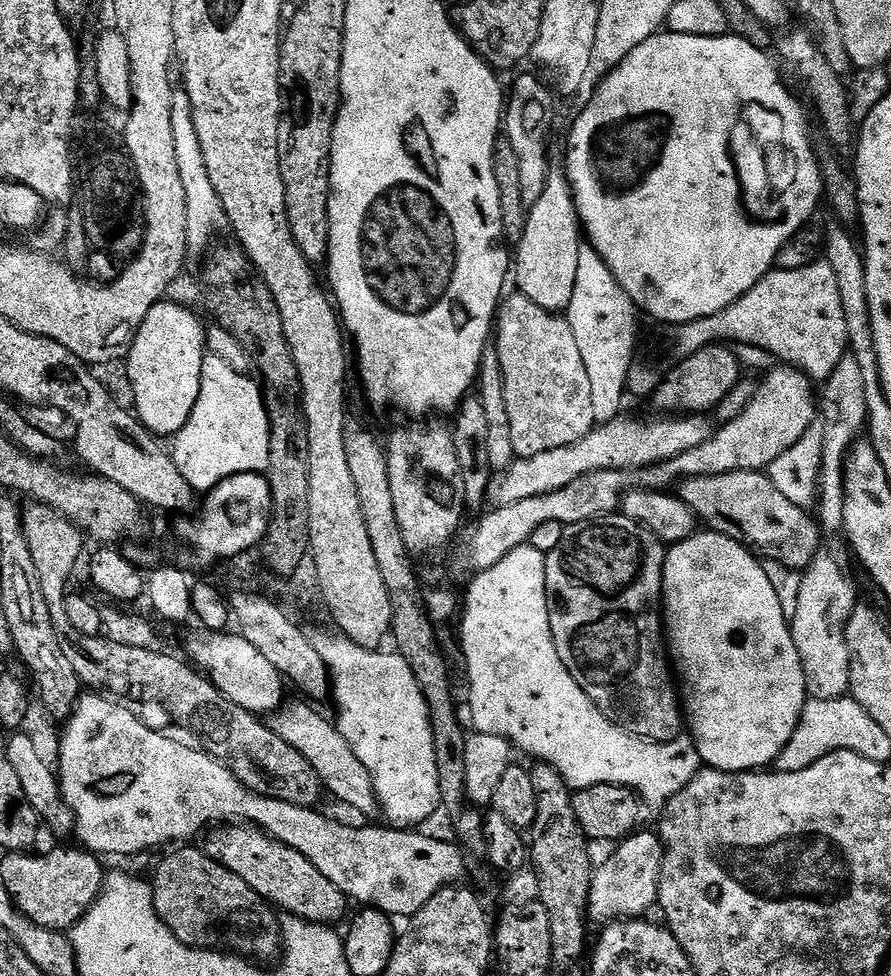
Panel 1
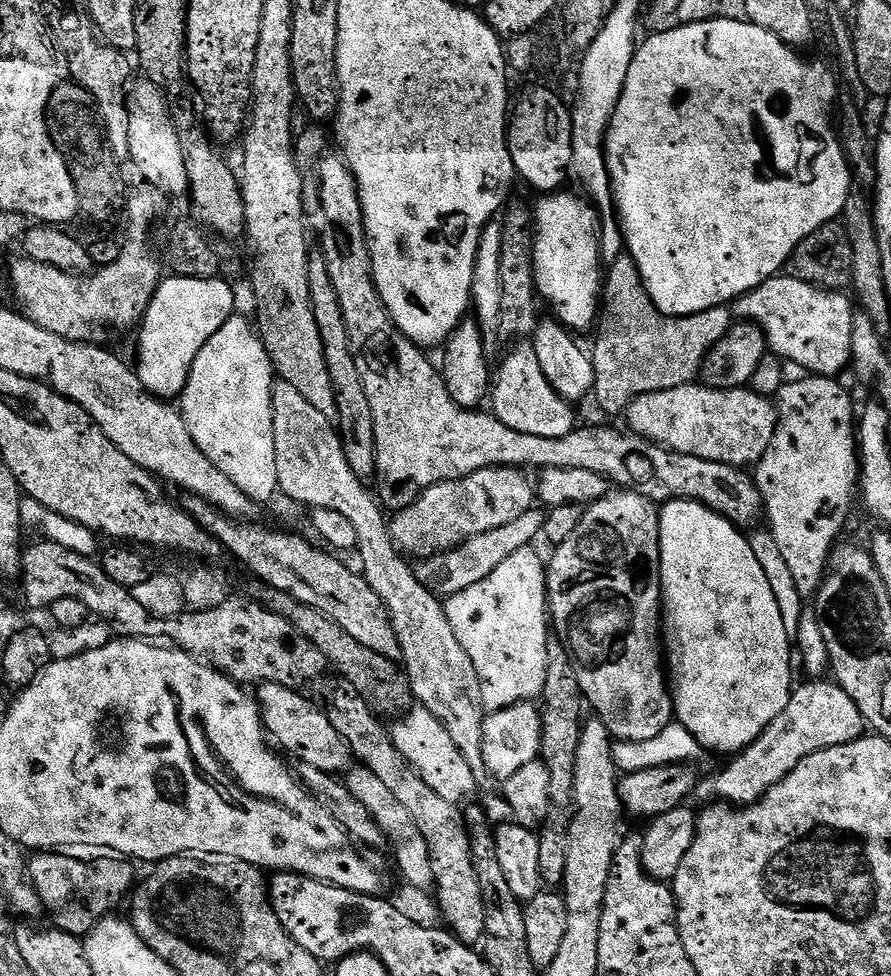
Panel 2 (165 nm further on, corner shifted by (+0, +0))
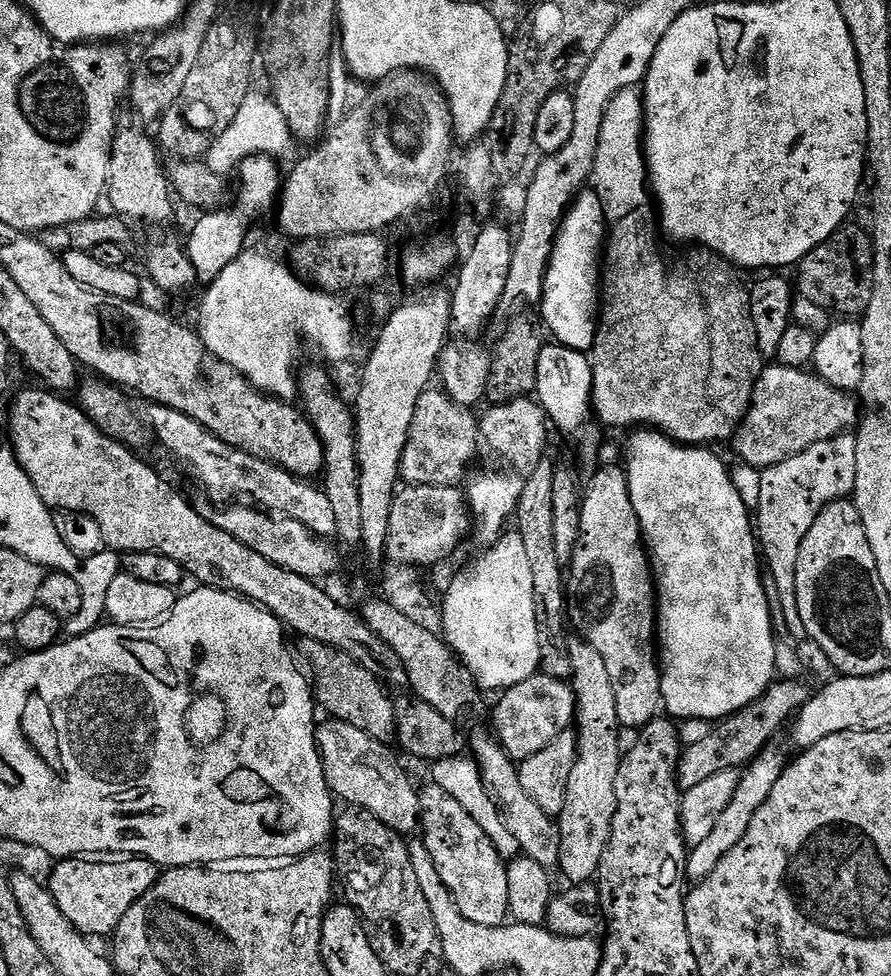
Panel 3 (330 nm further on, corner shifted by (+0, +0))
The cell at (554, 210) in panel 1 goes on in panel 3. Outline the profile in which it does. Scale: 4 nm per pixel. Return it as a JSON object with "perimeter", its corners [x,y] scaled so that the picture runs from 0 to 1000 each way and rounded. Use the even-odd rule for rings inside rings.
{"perimeter":[[[613,352],[606,361],[604,370],[604,391],[599,403],[600,409],[612,423],[612,427],[618,435],[635,449],[637,449],[645,461],[651,473],[650,478],[659,484],[666,483],[672,474],[671,467],[676,457],[677,438],[667,429],[664,421],[666,379],[663,368],[654,361],[644,360],[625,352]]]}

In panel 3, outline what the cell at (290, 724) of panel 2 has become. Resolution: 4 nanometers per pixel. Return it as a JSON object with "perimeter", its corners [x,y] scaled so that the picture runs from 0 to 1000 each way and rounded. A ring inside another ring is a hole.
{"perimeter":[[[365,737],[355,747],[355,762],[359,766],[359,777],[364,780],[364,796],[368,802],[368,808],[373,810],[374,817],[386,819],[387,825],[406,830],[415,830],[420,838],[433,842],[447,853],[459,855],[471,848],[471,815],[468,804],[458,800],[451,784],[444,780],[442,772],[435,767],[437,763],[430,758],[415,756],[402,744],[393,744],[383,738]]]}

